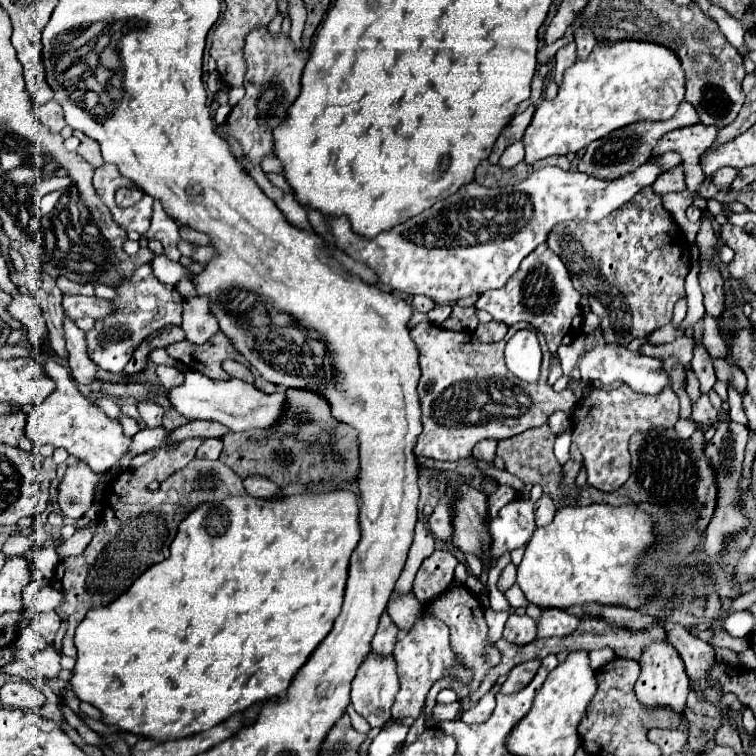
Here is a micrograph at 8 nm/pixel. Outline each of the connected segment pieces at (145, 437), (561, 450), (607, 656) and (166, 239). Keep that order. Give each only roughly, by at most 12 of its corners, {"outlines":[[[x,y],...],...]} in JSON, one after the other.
{"outlines":[[[141,429],[133,435],[135,445],[119,462],[129,469],[131,457],[155,447],[171,445],[167,429]],[[571,429],[555,441],[555,457],[561,465],[569,461]],[[609,647],[589,651],[591,667],[599,669],[615,659]],[[161,201],[153,205],[147,239],[159,239],[171,261],[179,261],[179,229]]]}

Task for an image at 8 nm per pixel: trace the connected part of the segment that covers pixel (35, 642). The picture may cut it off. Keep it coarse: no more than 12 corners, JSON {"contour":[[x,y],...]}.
{"contour":[[27,627],[19,632],[16,647],[37,651],[48,643],[41,636],[27,633]]}

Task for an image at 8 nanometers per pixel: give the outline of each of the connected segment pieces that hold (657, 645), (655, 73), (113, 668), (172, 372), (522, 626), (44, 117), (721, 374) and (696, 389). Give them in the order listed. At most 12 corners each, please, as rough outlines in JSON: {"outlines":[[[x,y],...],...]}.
{"outlines":[[[651,641],[635,685],[647,707],[683,713],[691,679],[679,651]],[[597,45],[537,103],[525,163],[585,149],[685,99],[677,53]],[[353,491],[199,503],[75,631],[119,731],[207,731],[327,637]],[[157,365],[157,377],[167,387],[183,383],[183,373]],[[509,615],[503,637],[525,645],[537,635],[529,615]],[[57,101],[35,105],[41,123],[53,133],[67,125]],[[711,358],[718,380],[743,397],[746,376],[728,359]],[[686,366],[686,392],[691,404],[702,394],[700,384],[692,371]]]}

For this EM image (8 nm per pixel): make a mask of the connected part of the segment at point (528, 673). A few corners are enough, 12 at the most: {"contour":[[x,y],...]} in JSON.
{"contour":[[541,661],[517,665],[501,693],[515,693],[529,685]]}

